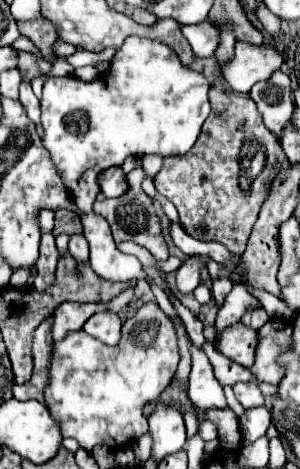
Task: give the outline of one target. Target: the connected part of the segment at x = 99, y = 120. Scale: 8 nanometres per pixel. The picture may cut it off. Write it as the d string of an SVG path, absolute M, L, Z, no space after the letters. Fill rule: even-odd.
M127 37L121 49L111 59L111 69L103 73L103 77L83 83L77 77L45 77L43 83L43 97L41 97L41 121L43 121L43 147L49 149L53 163L67 187L73 191L73 201L81 211L83 235L91 247L91 269L109 281L137 281L145 277L143 267L135 255L123 255L111 237L109 223L93 211L93 203L97 197L97 175L105 167L123 165L129 155L145 157L145 155L159 155L159 157L173 157L185 155L197 141L201 133L201 125L211 113L207 91L209 81L191 67L185 67L177 53L157 39L147 37Z

